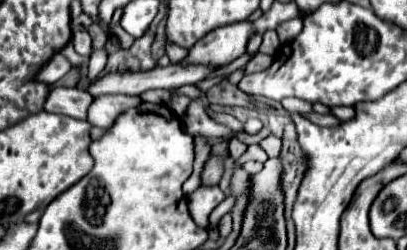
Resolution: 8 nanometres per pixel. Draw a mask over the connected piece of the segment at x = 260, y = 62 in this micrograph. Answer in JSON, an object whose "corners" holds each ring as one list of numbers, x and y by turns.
{"corners":[[258,53,246,65,245,74,260,72,268,68,273,63,274,58,270,55]]}

